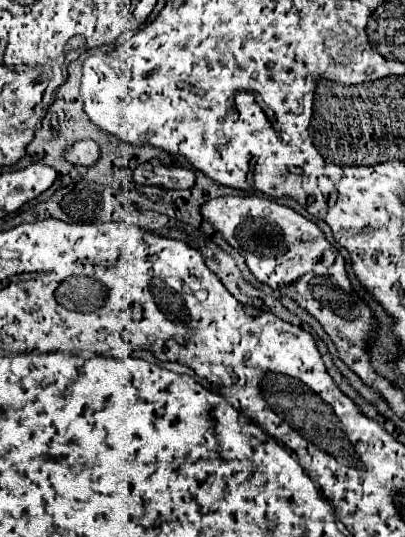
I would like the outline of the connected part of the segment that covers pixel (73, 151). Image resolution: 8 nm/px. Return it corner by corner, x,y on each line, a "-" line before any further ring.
90,139
74,143
66,153
66,159
74,165
94,165
99,158
100,147
96,141
90,141

